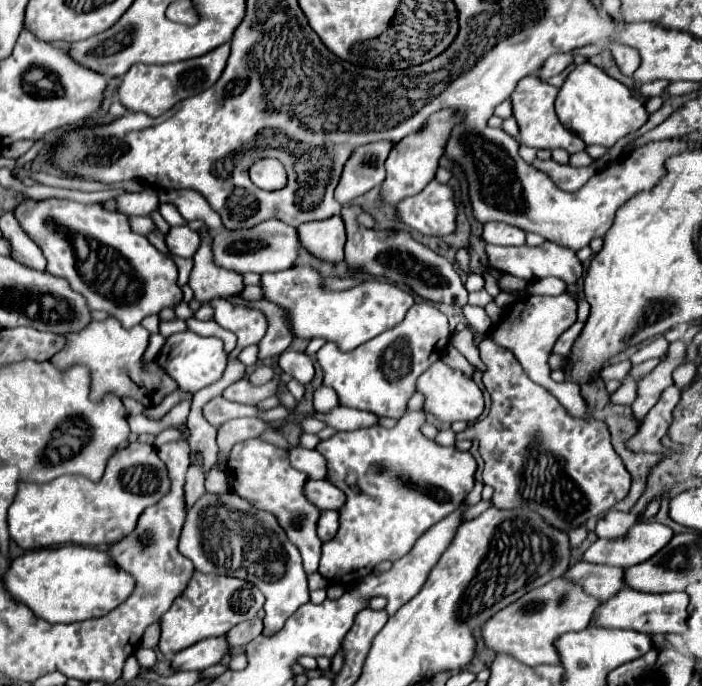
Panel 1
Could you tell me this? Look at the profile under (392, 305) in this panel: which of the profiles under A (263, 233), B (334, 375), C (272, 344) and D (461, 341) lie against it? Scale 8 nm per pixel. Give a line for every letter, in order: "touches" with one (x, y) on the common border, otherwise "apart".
A: touches (277, 270)
B: touches (371, 338)
C: touches (287, 314)
D: apart

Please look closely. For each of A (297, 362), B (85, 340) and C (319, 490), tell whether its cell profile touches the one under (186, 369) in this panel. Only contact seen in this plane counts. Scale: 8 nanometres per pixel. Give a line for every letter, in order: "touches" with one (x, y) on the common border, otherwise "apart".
A: apart
B: touches (167, 373)
C: apart

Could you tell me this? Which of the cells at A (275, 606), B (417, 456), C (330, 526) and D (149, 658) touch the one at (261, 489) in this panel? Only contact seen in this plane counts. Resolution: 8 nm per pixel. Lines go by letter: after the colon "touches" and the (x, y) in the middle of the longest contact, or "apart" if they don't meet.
A: touches (278, 524)
B: touches (320, 556)
C: touches (315, 528)
D: apart

